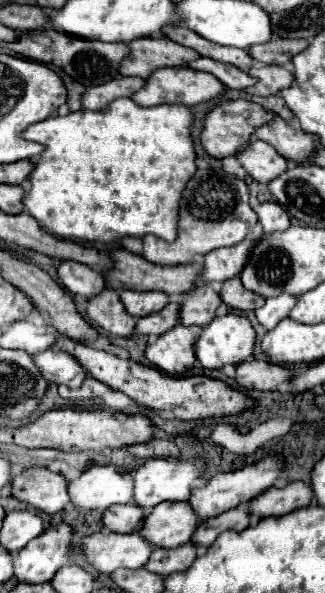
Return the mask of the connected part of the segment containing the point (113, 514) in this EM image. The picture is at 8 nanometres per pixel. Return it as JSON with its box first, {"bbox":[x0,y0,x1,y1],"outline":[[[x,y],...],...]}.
{"bbox":[102,505,144,533],"outline":[[[112,505],[104,511],[102,523],[114,533],[134,533],[142,527],[144,509],[140,505]]]}

